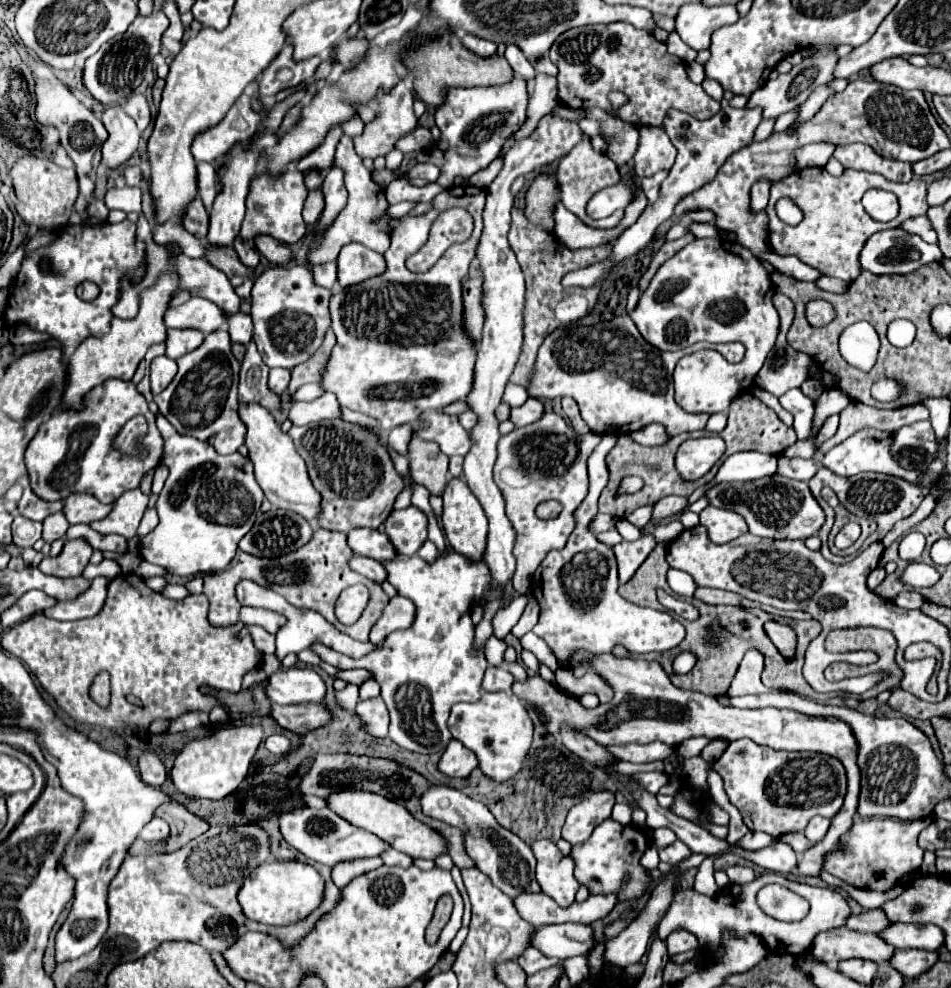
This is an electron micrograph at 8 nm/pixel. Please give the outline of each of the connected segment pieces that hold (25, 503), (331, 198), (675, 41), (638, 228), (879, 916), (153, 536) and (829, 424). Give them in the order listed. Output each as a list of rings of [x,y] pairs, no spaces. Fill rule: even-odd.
[[[25,488],[21,500],[17,502],[17,512],[19,512],[23,518],[39,520],[39,522],[41,522],[43,518],[47,518],[49,514],[55,512],[55,504],[41,500],[39,496],[33,494],[31,488]]]
[[[331,168],[323,182],[323,194],[325,194],[325,210],[317,222],[317,232],[323,232],[327,224],[331,224],[339,210],[347,204],[347,188],[343,182],[345,172],[341,168]]]
[[[671,32],[671,34],[669,34],[667,48],[669,48],[669,52],[671,52],[671,54],[679,56],[683,62],[693,62],[693,60],[697,58],[697,52],[695,52],[695,50],[691,50],[685,42],[681,42],[681,38],[679,38],[679,34],[677,34],[677,32]]]
[[[721,108],[713,118],[709,120],[695,120],[693,116],[683,114],[681,110],[669,110],[665,120],[663,120],[663,130],[667,132],[669,140],[673,142],[673,146],[677,148],[677,160],[669,172],[669,176],[665,178],[665,182],[661,184],[661,198],[655,204],[649,204],[649,208],[645,208],[643,216],[639,216],[639,220],[627,228],[615,242],[613,242],[613,254],[607,262],[603,264],[593,264],[589,268],[583,268],[579,272],[571,272],[563,278],[563,286],[593,286],[607,270],[611,270],[617,262],[637,254],[655,234],[657,226],[661,222],[665,222],[671,214],[673,208],[677,204],[679,198],[683,198],[685,194],[697,190],[699,186],[703,186],[703,182],[709,182],[715,172],[721,168],[721,164],[739,148],[747,146],[753,140],[753,134],[759,126],[759,122],[763,120],[763,108]]]
[[[879,908],[865,910],[857,916],[847,918],[847,928],[857,930],[857,932],[879,934],[887,926],[889,926],[889,920],[887,920],[887,916],[883,916],[883,910],[879,910]]]
[[[157,414],[157,428],[165,440],[163,462],[171,462],[171,474],[157,500],[159,524],[151,534],[143,538],[141,544],[143,560],[157,564],[169,574],[177,576],[221,572],[235,556],[239,540],[251,530],[255,512],[261,508],[261,502],[265,498],[259,490],[259,484],[253,480],[253,464],[239,454],[221,456],[207,442],[179,434],[167,420],[163,420],[161,414]]]
[[[833,414],[833,416],[829,416],[829,418],[825,420],[825,424],[823,424],[823,428],[819,430],[817,442],[821,444],[821,442],[829,440],[831,436],[835,436],[835,432],[837,432],[837,426],[839,426],[839,414]]]

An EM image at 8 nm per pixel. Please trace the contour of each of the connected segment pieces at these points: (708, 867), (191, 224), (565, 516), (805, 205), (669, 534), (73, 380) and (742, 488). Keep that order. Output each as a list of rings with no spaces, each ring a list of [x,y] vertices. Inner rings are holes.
[[[720,855],[709,856],[703,860],[703,864],[699,866],[699,872],[695,876],[695,890],[705,894],[705,896],[715,896],[719,892],[714,878],[714,861]]]
[[[197,196],[197,200],[191,200],[187,204],[187,210],[181,218],[181,224],[187,232],[191,232],[193,236],[197,238],[205,238],[207,236],[207,230],[209,230],[209,214],[205,212],[203,204],[201,204],[201,198]]]
[[[547,412],[541,416],[541,420],[515,428],[513,432],[501,436],[497,444],[497,462],[495,462],[495,484],[501,488],[503,498],[507,502],[507,514],[511,524],[517,530],[517,546],[515,546],[515,558],[517,558],[517,572],[513,586],[519,594],[527,594],[531,588],[531,576],[551,550],[559,550],[565,546],[569,534],[575,528],[575,510],[581,506],[583,498],[587,496],[589,490],[589,478],[587,478],[587,458],[593,452],[593,448],[599,444],[601,436],[599,434],[577,434],[563,416],[555,412]],[[543,500],[559,500],[563,504],[563,512],[553,518],[553,520],[539,520],[535,516],[535,506]]]
[[[803,168],[781,182],[771,186],[771,198],[767,206],[767,216],[769,216],[769,246],[775,254],[793,254],[801,262],[817,268],[823,276],[833,276],[841,280],[855,280],[859,276],[859,252],[873,236],[875,232],[889,230],[899,226],[903,220],[913,218],[913,216],[923,216],[929,208],[927,200],[927,184],[919,178],[913,176],[911,182],[907,184],[897,184],[889,182],[879,174],[869,174],[869,172],[857,172],[857,170],[845,170],[841,178],[831,176],[825,168]],[[867,190],[887,190],[893,192],[899,198],[899,216],[887,224],[875,222],[863,208],[861,198]],[[779,198],[791,198],[801,210],[803,210],[803,220],[797,226],[787,226],[785,222],[779,220],[775,212],[775,204]]]
[[[679,520],[669,522],[669,524],[665,524],[665,526],[651,526],[651,524],[649,524],[649,526],[645,526],[645,528],[641,530],[643,536],[651,534],[657,544],[667,544],[667,542],[675,540],[675,536],[679,536],[679,532],[683,532],[683,524],[681,524]]]
[[[161,276],[157,286],[149,288],[141,296],[139,314],[133,320],[119,320],[113,318],[111,330],[103,338],[87,338],[67,360],[67,384],[63,392],[63,408],[61,410],[75,410],[81,412],[85,408],[87,394],[103,384],[107,378],[121,378],[129,382],[143,360],[147,348],[157,342],[165,342],[165,324],[163,314],[167,312],[167,304],[171,296],[177,292],[177,276]]]
[[[779,474],[751,480],[751,482],[723,482],[707,492],[707,498],[713,506],[737,512],[745,518],[749,532],[763,538],[789,538],[789,540],[805,540],[821,528],[825,522],[825,514],[817,500],[813,498],[809,484],[791,480]]]

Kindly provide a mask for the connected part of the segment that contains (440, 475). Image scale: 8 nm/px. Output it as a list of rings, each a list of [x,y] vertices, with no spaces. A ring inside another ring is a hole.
[[[417,428],[409,442],[409,470],[417,484],[423,484],[431,494],[441,494],[447,484],[449,458],[439,452],[437,444],[429,444],[417,436]]]

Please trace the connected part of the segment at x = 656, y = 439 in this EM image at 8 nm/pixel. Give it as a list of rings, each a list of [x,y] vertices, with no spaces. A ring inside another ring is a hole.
[[[651,424],[647,428],[641,428],[639,432],[631,432],[631,440],[643,446],[657,446],[667,442],[667,432],[663,432],[661,424]]]

